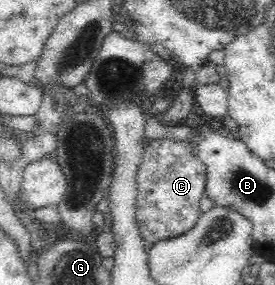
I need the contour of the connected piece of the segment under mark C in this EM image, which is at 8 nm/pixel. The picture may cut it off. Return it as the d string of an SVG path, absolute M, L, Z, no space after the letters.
M160 139L146 143L137 171L135 219L139 233L150 246L190 231L201 216L200 199L204 195L206 168L190 150L190 141Z

